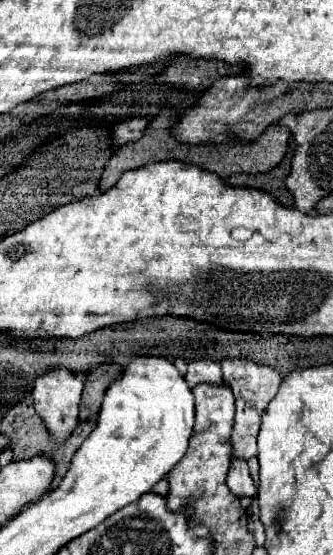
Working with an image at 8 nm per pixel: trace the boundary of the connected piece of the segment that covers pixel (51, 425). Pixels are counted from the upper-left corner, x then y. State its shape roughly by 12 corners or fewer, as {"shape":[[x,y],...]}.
{"shape":[[41,375],[33,403],[51,441],[79,423],[83,375]]}

